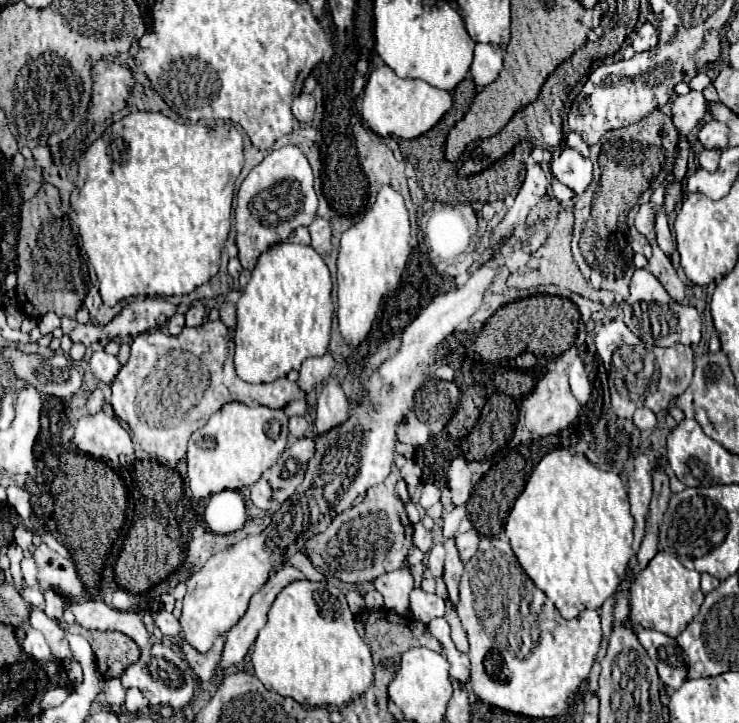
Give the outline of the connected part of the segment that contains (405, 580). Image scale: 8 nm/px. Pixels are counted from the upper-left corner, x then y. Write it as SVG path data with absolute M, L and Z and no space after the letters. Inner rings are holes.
M405 563L405 567L401 567L397 571L389 571L385 575L379 575L375 579L375 589L383 595L385 607L389 611L393 611L401 617L411 617L409 595L415 589L415 579L413 579L407 563Z

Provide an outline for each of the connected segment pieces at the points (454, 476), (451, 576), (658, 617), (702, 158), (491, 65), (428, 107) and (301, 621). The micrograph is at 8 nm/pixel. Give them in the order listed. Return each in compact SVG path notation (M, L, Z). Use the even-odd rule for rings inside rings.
M463 457L453 459L449 471L447 471L447 483L453 495L455 505L465 505L471 493L471 473L467 469L467 461Z
M453 539L443 541L443 545L447 549L443 579L445 579L447 591L449 591L449 601L451 601L453 607L457 607L457 603L459 603L459 581L461 581L461 575L463 575L463 563L457 555L457 547L455 547Z
M657 553L645 571L635 579L631 587L631 617L637 625L645 629L661 631L669 637L677 637L689 621L698 614L703 593L699 587L699 573L693 569L685 569L673 555Z
M703 149L701 155L699 155L699 165L707 171L715 171L717 169L717 163L719 163L719 151L717 149Z
M479 43L475 47L475 57L471 63L471 77L477 87L487 87L493 83L503 67L503 51L493 45Z
M381 65L367 77L361 117L371 127L371 131L381 137L415 139L433 129L451 109L451 105L453 99L449 91L435 89L421 79L401 79L387 65Z
M293 581L289 583L269 607L269 621L259 631L253 645L251 663L257 679L269 689L283 697L291 697L301 705L329 707L343 705L363 695L374 680L374 666L371 651L355 629L353 613L347 607L345 593L329 581Z

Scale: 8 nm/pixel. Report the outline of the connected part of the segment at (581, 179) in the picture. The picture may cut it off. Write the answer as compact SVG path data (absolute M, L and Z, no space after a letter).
M565 147L561 155L553 159L551 173L557 181L569 185L577 195L581 195L593 179L593 163L583 157L577 149Z

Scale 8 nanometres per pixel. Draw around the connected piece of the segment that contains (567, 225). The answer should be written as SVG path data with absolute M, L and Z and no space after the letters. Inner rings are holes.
M567 209L567 211L559 213L557 223L555 223L553 231L549 233L549 239L533 255L529 252L525 253L524 249L507 249L505 251L505 259L499 261L499 275L497 275L497 279L487 289L491 289L491 287L495 291L499 291L503 287L515 289L515 291L518 291L517 289L528 289L526 291L529 291L529 295L549 294L565 297L570 300L573 294L579 293L581 297L587 297L587 299L595 301L597 299L597 291L581 275L581 271L579 271L579 267L577 267L577 263L575 263L575 259L571 255L571 235L573 235L573 211ZM502 279L506 279L506 283Z

